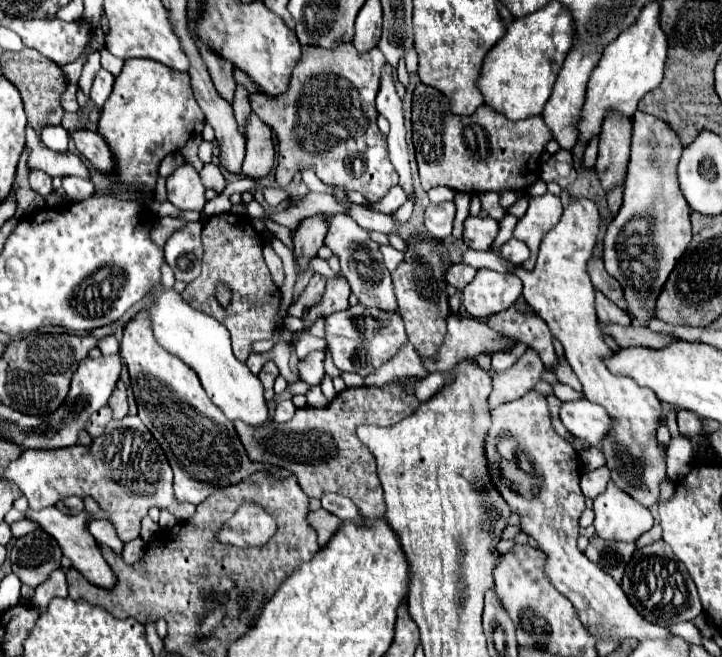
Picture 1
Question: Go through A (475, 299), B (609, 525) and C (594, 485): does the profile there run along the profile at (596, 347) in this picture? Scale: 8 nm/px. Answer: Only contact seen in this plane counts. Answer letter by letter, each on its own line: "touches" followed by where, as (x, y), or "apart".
A: touches (508, 272)
B: touches (629, 494)
C: touches (610, 470)

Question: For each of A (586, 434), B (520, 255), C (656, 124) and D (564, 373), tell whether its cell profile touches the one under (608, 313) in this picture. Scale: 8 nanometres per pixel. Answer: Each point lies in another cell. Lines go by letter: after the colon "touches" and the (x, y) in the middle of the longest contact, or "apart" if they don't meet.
A: apart
B: apart
C: touches (627, 312)
D: apart

